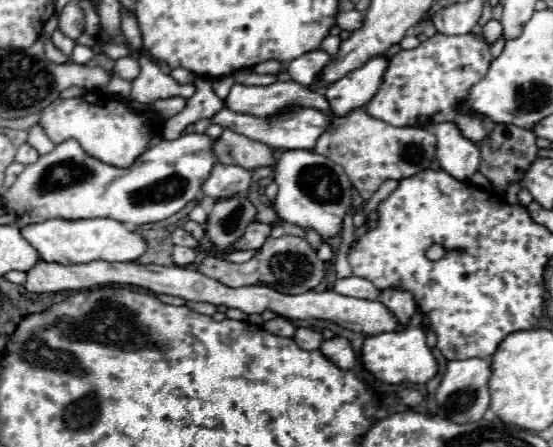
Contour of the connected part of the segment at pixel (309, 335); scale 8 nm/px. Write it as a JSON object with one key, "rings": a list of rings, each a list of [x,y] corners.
{"rings":[[[297,328],[293,340],[295,340],[297,346],[301,346],[303,350],[317,350],[317,348],[321,348],[323,336],[321,336],[317,330],[311,330],[311,328]]]}

